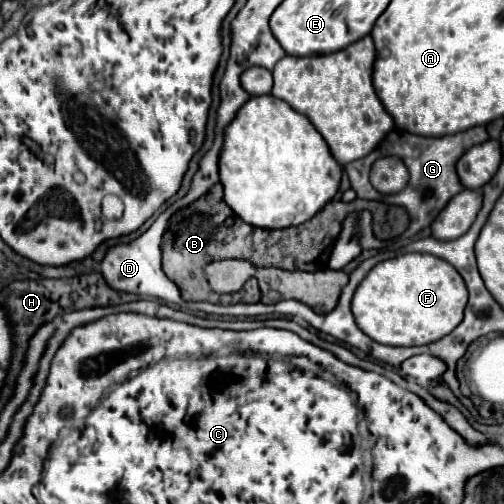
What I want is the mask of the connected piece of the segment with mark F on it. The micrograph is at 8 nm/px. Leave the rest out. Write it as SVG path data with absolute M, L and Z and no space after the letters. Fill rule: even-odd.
M404 253L378 263L358 285L352 313L358 327L376 343L410 347L428 345L452 333L468 303L466 283L460 273L444 259L428 253Z

